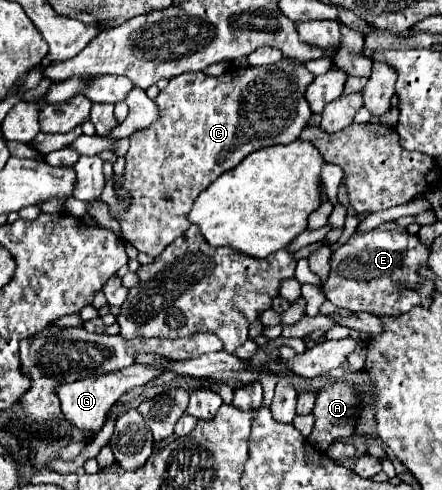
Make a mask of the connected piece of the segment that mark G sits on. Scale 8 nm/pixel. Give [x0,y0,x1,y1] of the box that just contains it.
[56,363,162,435]

